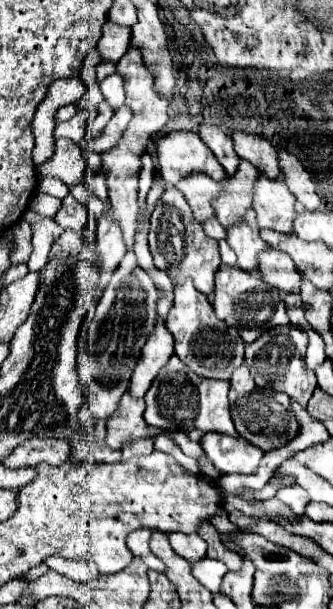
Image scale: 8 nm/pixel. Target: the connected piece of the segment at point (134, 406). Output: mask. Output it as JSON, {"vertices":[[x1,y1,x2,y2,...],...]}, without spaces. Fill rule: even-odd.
{"vertices":[[128,394,122,396,116,412,106,420,106,444,114,450,120,450,126,442,142,436,156,436,162,430,146,426,144,418,144,400,134,400]]}

